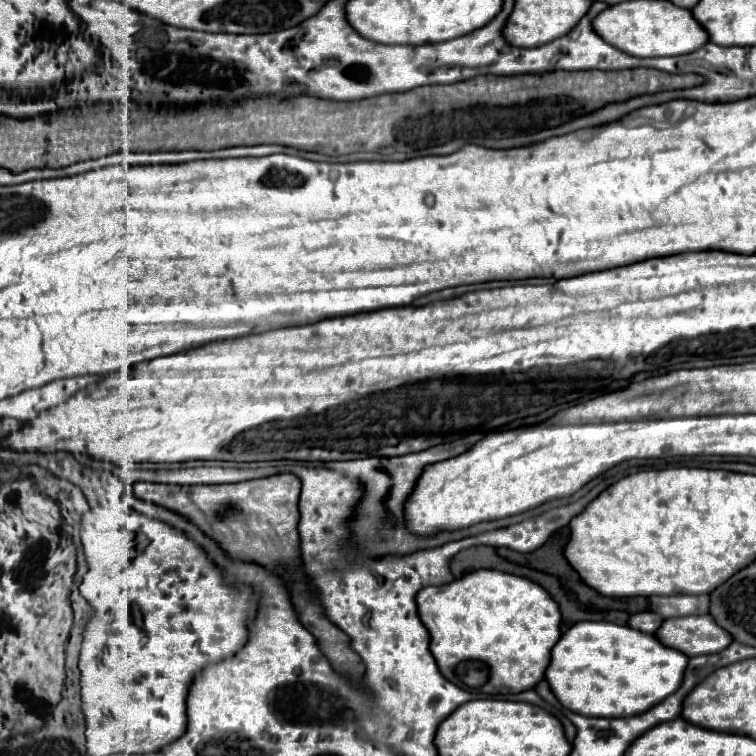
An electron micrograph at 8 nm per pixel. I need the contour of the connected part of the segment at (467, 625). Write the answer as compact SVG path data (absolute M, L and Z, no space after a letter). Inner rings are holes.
M479 569L447 585L425 587L417 593L417 609L431 635L431 653L443 677L461 689L487 695L495 691L521 693L533 689L545 677L551 663L551 649L561 637L561 613L551 595L531 579L503 571Z

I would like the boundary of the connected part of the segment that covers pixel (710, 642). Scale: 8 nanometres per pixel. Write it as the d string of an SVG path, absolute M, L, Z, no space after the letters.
M711 615L667 619L655 635L663 645L683 651L687 657L719 653L733 643L731 633L719 627Z

